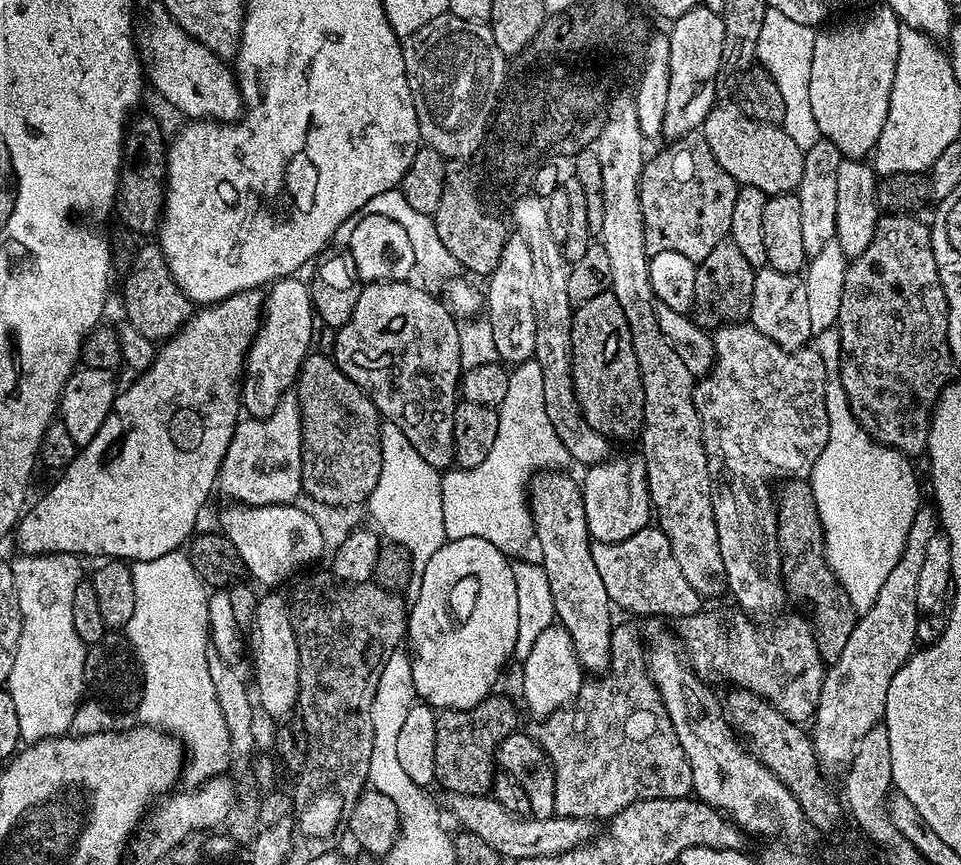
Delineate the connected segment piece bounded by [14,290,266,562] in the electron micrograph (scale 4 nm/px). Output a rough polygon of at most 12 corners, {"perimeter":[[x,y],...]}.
{"perimeter":[[265,293],[201,307],[21,515],[25,556],[162,558],[242,416]]}

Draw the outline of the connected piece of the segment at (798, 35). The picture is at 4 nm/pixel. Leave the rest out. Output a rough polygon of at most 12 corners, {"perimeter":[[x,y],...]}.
{"perimeter":[[773,8],[756,60],[782,90],[783,128],[803,149],[821,139],[810,108],[817,29]]}

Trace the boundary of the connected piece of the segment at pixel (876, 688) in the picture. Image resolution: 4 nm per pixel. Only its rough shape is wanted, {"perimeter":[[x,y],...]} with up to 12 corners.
{"perimeter":[[921,506],[810,728],[825,773],[883,721],[918,642],[918,574],[939,528]]}

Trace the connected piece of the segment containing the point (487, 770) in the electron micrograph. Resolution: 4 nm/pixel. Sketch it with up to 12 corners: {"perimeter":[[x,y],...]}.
{"perimeter":[[514,700],[446,708],[434,730],[435,783],[493,791],[496,751],[517,731]]}

